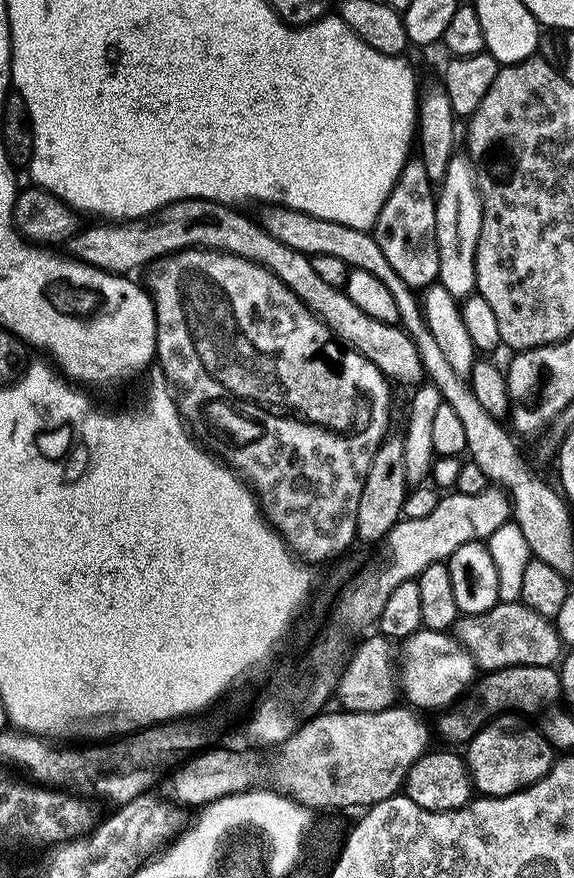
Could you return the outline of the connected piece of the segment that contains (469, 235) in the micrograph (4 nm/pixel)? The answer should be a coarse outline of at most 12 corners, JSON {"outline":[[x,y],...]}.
{"outline":[[470,156],[437,197],[438,282],[476,292],[484,203]]}

